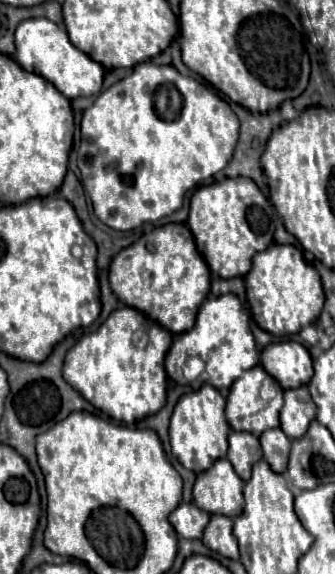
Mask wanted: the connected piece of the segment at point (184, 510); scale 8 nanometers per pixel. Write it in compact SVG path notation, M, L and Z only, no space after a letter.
M180 503L174 513L170 513L170 523L178 537L184 539L200 539L206 525L210 521L210 513L198 509L194 503Z

